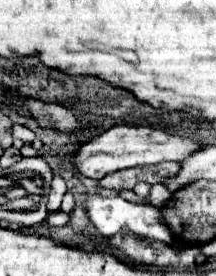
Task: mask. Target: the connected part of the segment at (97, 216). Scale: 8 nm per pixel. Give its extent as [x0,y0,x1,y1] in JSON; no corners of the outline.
[84,195,152,239]

